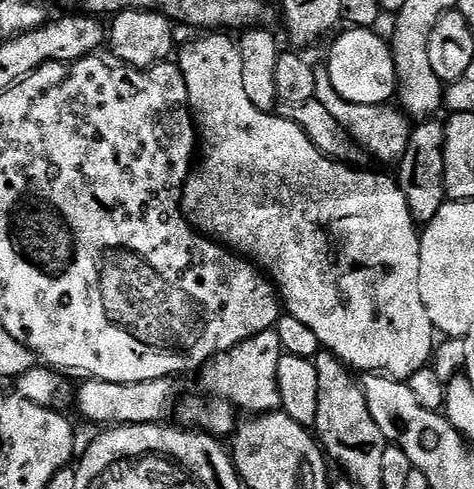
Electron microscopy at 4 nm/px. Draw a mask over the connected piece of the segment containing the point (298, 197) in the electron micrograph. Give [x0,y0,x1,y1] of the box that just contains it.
[177,35,437,382]

